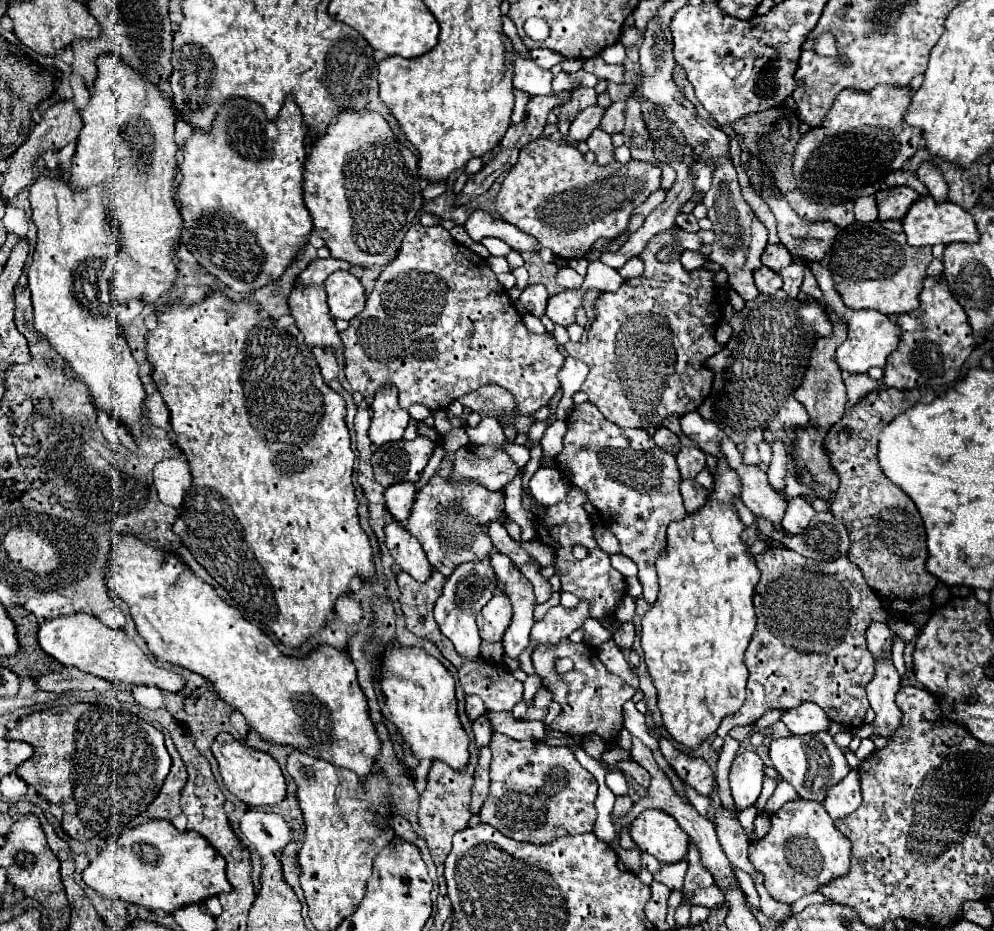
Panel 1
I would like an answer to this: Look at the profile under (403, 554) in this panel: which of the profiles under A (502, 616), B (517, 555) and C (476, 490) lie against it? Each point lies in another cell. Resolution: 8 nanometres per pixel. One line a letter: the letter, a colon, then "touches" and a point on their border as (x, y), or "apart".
A: apart
B: apart
C: touches (419, 543)

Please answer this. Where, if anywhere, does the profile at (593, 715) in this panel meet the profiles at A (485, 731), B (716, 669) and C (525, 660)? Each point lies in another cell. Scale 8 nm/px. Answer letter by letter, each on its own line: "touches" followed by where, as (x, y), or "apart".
A: apart
B: apart
C: touches (533, 663)

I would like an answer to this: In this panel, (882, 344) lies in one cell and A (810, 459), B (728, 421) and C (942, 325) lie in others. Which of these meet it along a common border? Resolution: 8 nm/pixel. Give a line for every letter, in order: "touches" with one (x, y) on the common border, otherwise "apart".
A: touches (842, 343)
B: touches (827, 307)
C: touches (899, 341)

